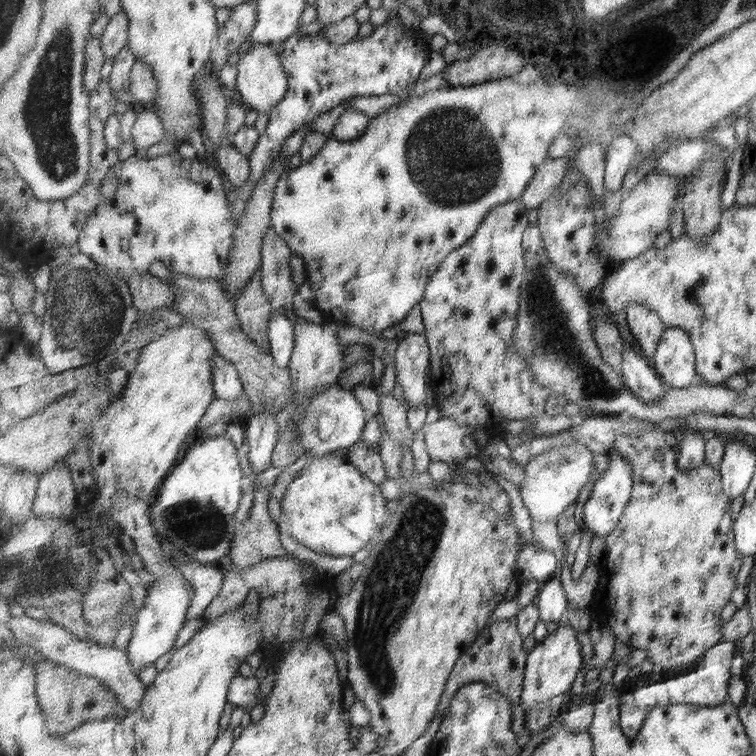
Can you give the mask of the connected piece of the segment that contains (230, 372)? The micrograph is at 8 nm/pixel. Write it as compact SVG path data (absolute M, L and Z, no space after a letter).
M221 354L213 358L211 381L215 385L215 396L225 400L239 400L245 392L245 383L239 375L239 369Z

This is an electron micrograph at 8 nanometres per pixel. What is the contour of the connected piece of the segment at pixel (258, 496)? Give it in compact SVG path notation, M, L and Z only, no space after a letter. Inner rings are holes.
M257 489L254 495L254 502L250 508L249 516L243 520L231 540L231 552L229 556L234 566L238 570L259 564L270 558L279 558L281 556L292 556L286 547L283 546L282 534L279 532L277 522L273 520L269 512L269 498L271 498L271 489Z

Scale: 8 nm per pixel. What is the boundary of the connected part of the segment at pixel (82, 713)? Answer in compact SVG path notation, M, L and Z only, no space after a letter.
M43 660L36 664L38 674L38 698L43 713L47 714L47 730L51 734L65 736L91 720L105 720L117 716L118 695L110 690L105 681L76 674L58 666L53 660Z

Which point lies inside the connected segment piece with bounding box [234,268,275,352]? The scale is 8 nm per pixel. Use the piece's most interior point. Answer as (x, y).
(253, 305)

